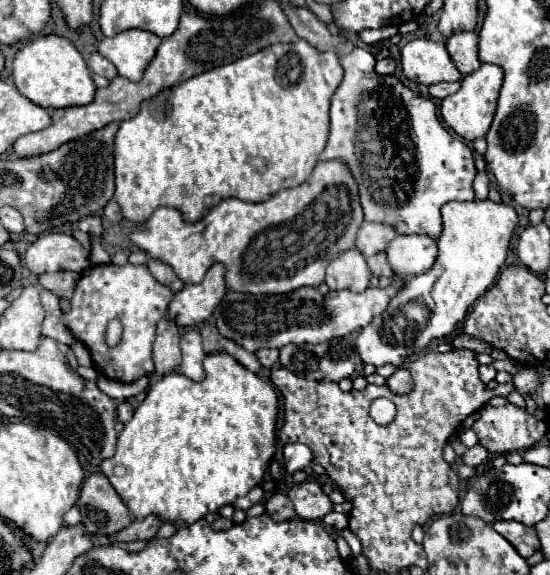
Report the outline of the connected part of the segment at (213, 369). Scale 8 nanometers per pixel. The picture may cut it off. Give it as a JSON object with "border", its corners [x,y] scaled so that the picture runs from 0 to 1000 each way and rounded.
{"border":[[[407,612],[378,616],[371,643],[375,657],[367,664],[349,664],[327,647],[309,647],[273,671],[265,696],[247,710],[240,730],[215,758],[211,790],[182,810],[247,904],[280,890],[302,908],[345,915],[378,890],[425,877],[429,866],[447,863],[476,838],[502,772],[505,689],[498,675]]]}

